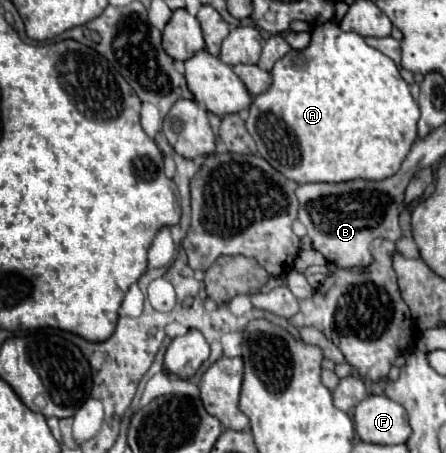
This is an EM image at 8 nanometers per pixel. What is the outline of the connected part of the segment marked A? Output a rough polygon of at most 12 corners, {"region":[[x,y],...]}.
{"region":[[334,20],[274,64],[246,130],[298,184],[384,180],[420,118]]}

